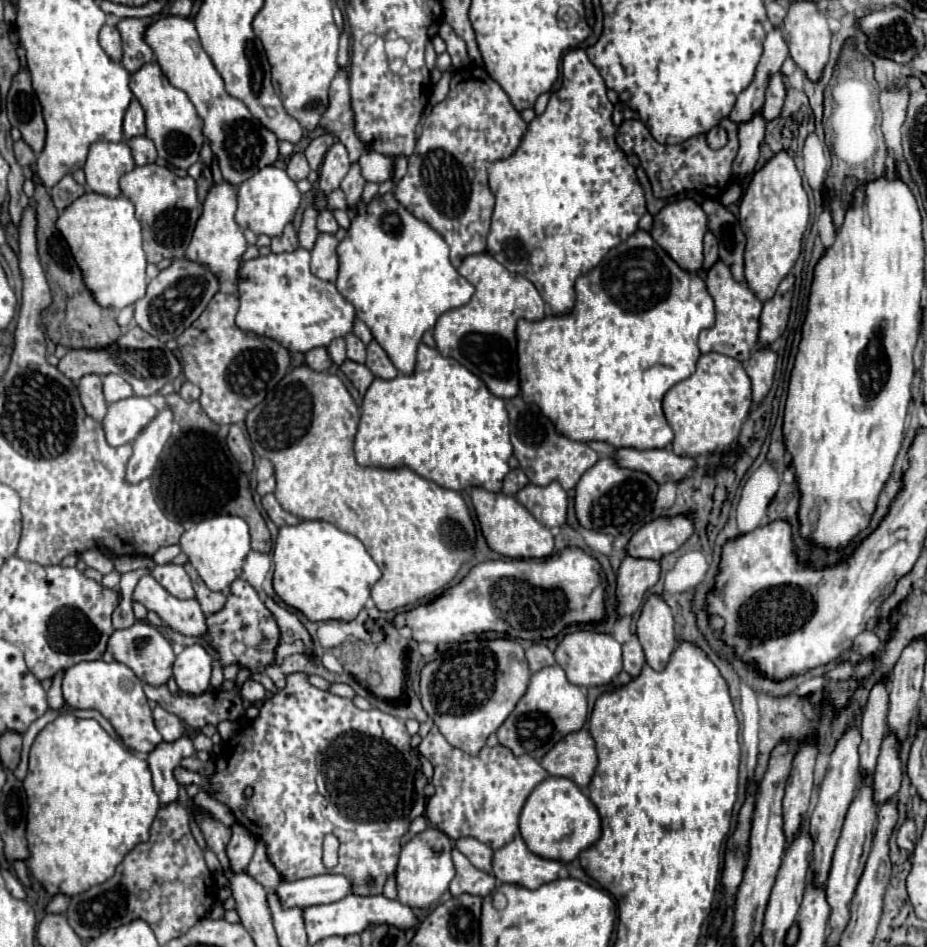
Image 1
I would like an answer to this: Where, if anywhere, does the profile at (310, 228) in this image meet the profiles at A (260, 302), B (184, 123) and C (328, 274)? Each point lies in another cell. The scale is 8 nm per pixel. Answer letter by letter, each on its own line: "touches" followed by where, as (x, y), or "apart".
A: touches (304, 248)
B: apart
C: touches (315, 241)

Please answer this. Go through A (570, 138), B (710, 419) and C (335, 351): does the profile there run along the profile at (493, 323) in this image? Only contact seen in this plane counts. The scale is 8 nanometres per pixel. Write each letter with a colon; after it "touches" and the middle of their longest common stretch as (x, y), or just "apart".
A: touches (520, 275)
B: apart
C: apart

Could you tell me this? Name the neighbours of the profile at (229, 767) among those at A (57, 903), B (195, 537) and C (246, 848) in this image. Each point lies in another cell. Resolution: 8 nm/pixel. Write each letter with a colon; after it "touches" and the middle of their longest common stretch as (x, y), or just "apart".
A: apart
B: apart
C: touches (247, 830)

